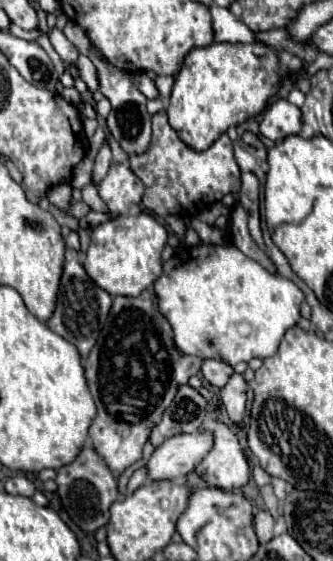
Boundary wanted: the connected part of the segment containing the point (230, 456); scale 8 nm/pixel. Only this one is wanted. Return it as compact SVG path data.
M220 423L208 425L214 433L214 449L196 465L196 473L212 487L240 489L250 481L246 455L232 429Z

